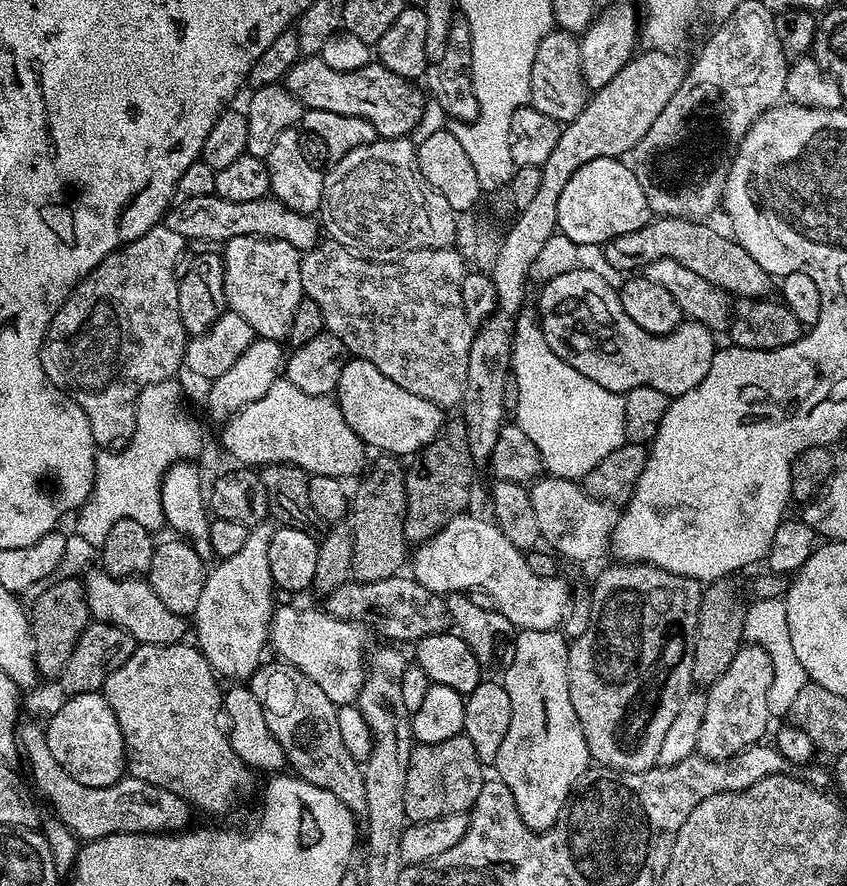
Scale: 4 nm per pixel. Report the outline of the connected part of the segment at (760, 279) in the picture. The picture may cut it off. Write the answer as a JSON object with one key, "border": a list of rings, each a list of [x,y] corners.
{"border":[[[677,216],[652,218],[645,228],[608,241],[603,245],[602,252],[605,262],[623,274],[635,273],[650,262],[670,258],[682,262],[682,266],[694,270],[694,274],[706,278],[706,282],[714,282],[714,286],[736,298],[759,300],[771,297],[774,292],[774,277],[762,270],[762,266],[758,266],[758,262],[746,254],[746,250],[735,238],[728,234],[723,236],[718,229],[711,228],[708,222],[682,220]]]}

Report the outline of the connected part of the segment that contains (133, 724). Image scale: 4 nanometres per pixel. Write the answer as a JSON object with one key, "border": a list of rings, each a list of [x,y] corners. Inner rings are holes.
{"border":[[[189,644],[139,645],[134,655],[106,678],[102,695],[118,718],[118,726],[124,735],[126,768],[131,775],[178,794],[193,809],[228,812],[247,794],[253,773],[228,741],[222,723],[222,688],[216,685],[218,677],[199,647]]]}

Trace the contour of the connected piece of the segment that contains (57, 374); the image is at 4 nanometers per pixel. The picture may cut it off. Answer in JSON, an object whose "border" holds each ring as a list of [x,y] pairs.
{"border":[[[163,226],[123,244],[77,284],[50,322],[40,361],[48,381],[68,393],[86,414],[97,449],[119,452],[126,447],[136,429],[136,400],[142,390],[173,379],[184,364],[186,333],[178,310],[178,268],[176,272],[184,247],[184,236]]]}

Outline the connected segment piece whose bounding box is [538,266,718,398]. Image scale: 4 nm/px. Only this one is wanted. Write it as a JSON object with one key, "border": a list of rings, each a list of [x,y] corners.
{"border":[[[575,266],[566,273],[558,273],[547,281],[548,284],[540,292],[540,312],[538,311],[538,328],[545,332],[544,344],[547,351],[553,356],[559,358],[561,364],[569,364],[574,366],[574,370],[578,374],[582,374],[586,378],[590,378],[590,382],[598,382],[598,386],[602,386],[611,392],[625,393],[634,390],[638,386],[652,386],[654,390],[662,390],[662,394],[666,394],[670,398],[675,398],[686,394],[686,390],[694,390],[694,386],[698,386],[698,382],[702,382],[702,378],[706,378],[706,374],[710,370],[710,362],[715,358],[718,351],[718,344],[715,344],[714,333],[712,329],[704,324],[699,324],[697,320],[685,319],[680,325],[671,332],[667,332],[664,336],[655,336],[646,330],[642,330],[642,326],[638,326],[638,322],[634,322],[634,318],[630,318],[630,314],[626,314],[626,310],[622,310],[622,302],[620,301],[620,293],[615,287],[611,288],[602,277],[596,272],[591,272],[588,268]]]}

